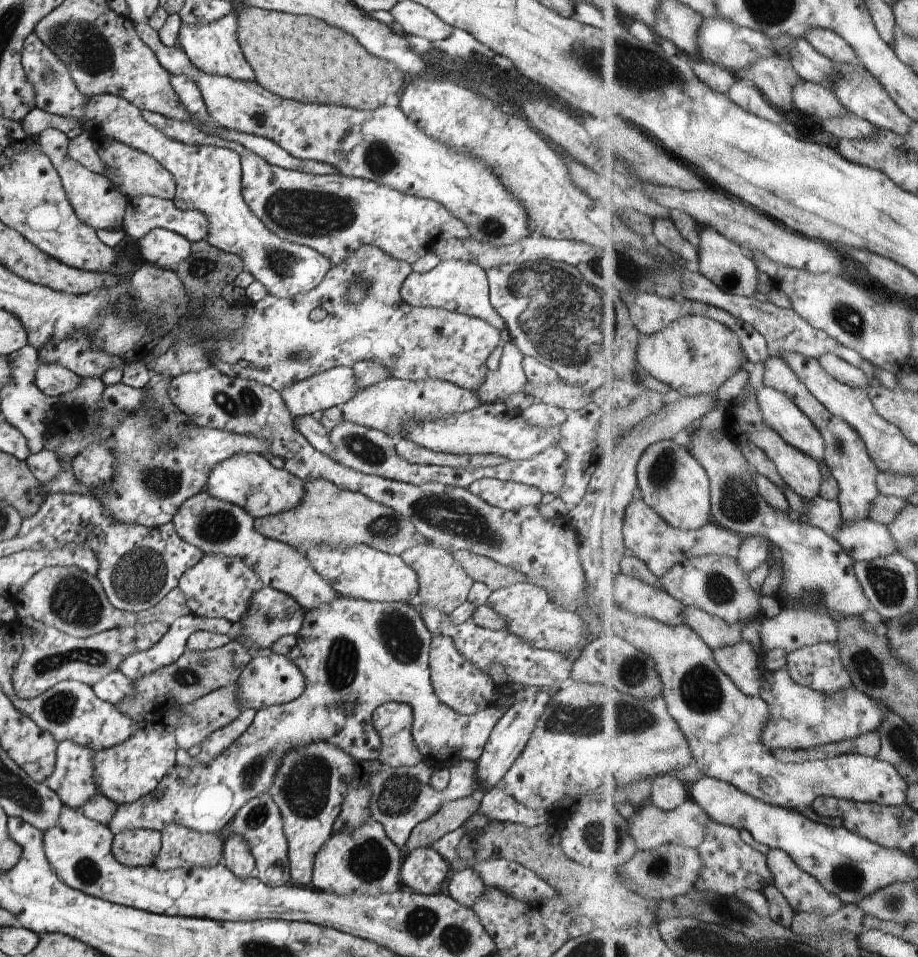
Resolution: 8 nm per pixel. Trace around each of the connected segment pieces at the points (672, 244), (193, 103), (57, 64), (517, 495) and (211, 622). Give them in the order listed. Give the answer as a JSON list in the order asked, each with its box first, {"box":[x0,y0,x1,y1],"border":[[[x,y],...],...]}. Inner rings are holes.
[{"box":[653,217,700,266],"border":[[[671,217],[656,219],[653,239],[673,250],[674,254],[696,266],[700,261],[700,249],[689,242]]]},{"box":[171,74,210,123],"border":[[[185,74],[171,75],[171,85],[178,95],[179,102],[193,114],[195,119],[205,123],[210,120],[209,112],[198,85]]]},{"box":[21,31,89,120],"border":[[[32,31],[24,41],[21,63],[27,77],[35,88],[36,107],[46,112],[82,120],[83,106],[89,97],[84,96],[72,80],[65,63],[63,63]]]},{"box":[467,477,543,511],"border":[[[484,477],[471,482],[467,489],[488,504],[497,506],[505,511],[514,511],[523,506],[538,505],[543,492],[532,485],[514,481],[501,481]]]},{"box":[118,612,232,681],"border":[[[191,612],[188,615],[177,618],[171,625],[169,625],[169,631],[164,634],[152,648],[147,651],[130,655],[122,664],[118,670],[125,674],[130,680],[137,681],[139,678],[148,676],[158,669],[164,668],[166,665],[173,663],[178,660],[184,651],[187,649],[187,640],[196,631],[208,631],[216,634],[226,635],[230,632],[232,623],[225,618],[210,618],[210,617],[199,617],[193,615]]]}]

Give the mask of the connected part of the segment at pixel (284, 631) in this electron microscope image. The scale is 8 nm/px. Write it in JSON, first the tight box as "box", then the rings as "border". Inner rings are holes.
{"box":[238,586,305,653],"border":[[[270,586],[262,587],[257,593],[253,594],[251,603],[246,614],[241,618],[240,622],[244,626],[241,631],[242,636],[238,638],[248,650],[255,653],[252,645],[256,644],[260,648],[268,648],[275,640],[286,635],[294,635],[300,630],[305,610],[284,591],[280,592]]]}

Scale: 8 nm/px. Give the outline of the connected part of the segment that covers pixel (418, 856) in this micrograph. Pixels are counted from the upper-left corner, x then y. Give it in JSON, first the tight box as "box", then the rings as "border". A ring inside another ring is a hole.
{"box":[401,846,450,894],"border":[[[419,846],[417,849],[411,850],[409,853],[403,855],[401,880],[403,886],[409,890],[424,894],[438,893],[442,882],[449,879],[449,874],[450,864],[431,846]]]}

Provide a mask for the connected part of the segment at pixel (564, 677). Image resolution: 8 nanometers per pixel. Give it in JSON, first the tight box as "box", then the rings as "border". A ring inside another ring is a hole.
{"box":[408,599,573,688],"border":[[[419,599],[408,600],[412,606],[421,614],[423,623],[433,635],[444,635],[450,637],[458,652],[471,662],[479,671],[488,673],[494,665],[503,667],[512,684],[525,687],[552,687],[559,688],[569,681],[573,663],[564,654],[548,649],[537,649],[524,643],[518,635],[508,633],[506,629],[490,630],[475,625],[470,618],[462,624],[453,625],[449,615],[445,615],[436,609],[426,609],[420,605]]]}

